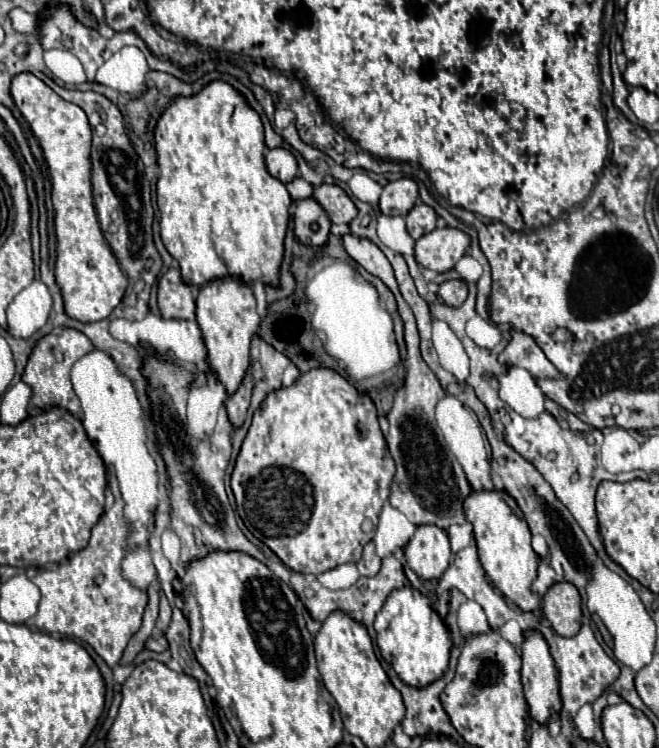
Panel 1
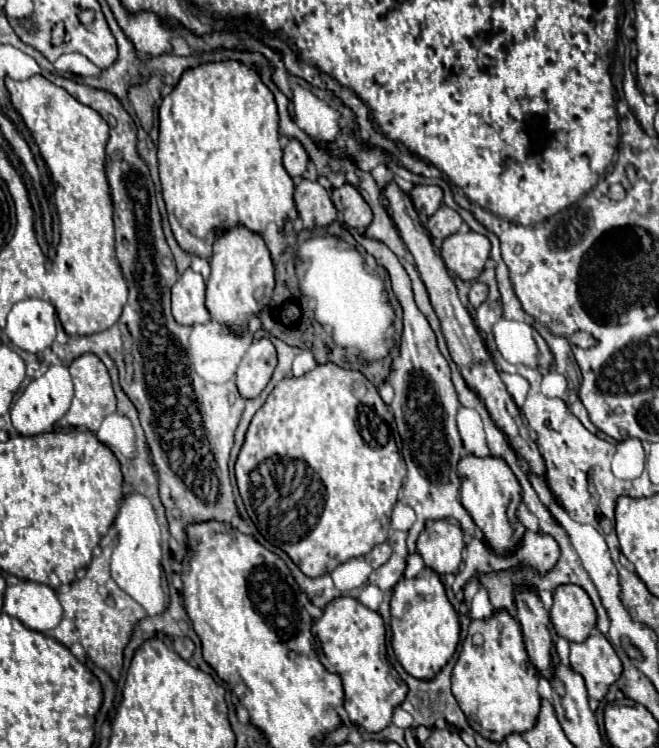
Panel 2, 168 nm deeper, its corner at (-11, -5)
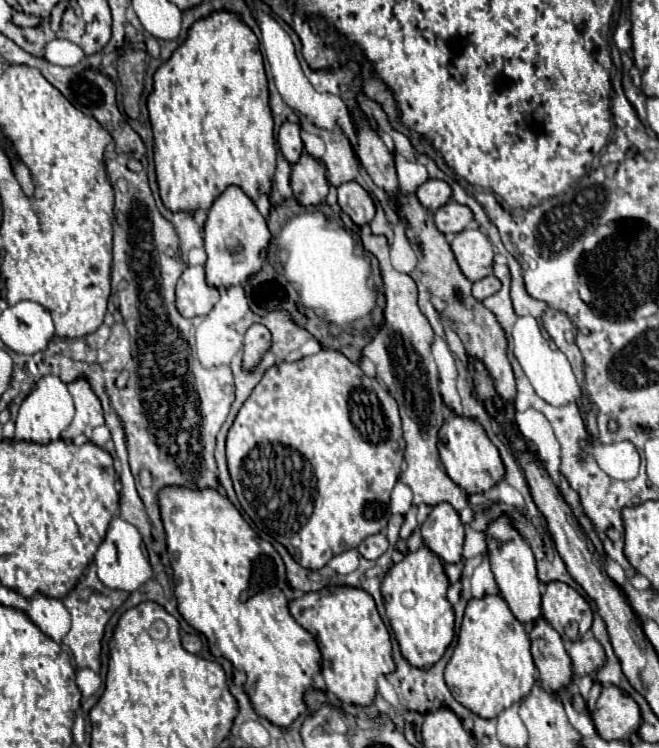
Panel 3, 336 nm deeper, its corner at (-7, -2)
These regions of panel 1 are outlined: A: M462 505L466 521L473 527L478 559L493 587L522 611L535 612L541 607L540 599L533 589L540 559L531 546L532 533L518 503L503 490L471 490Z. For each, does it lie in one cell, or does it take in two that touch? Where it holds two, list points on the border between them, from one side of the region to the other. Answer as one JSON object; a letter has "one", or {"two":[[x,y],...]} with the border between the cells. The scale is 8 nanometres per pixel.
{"A":"one"}

